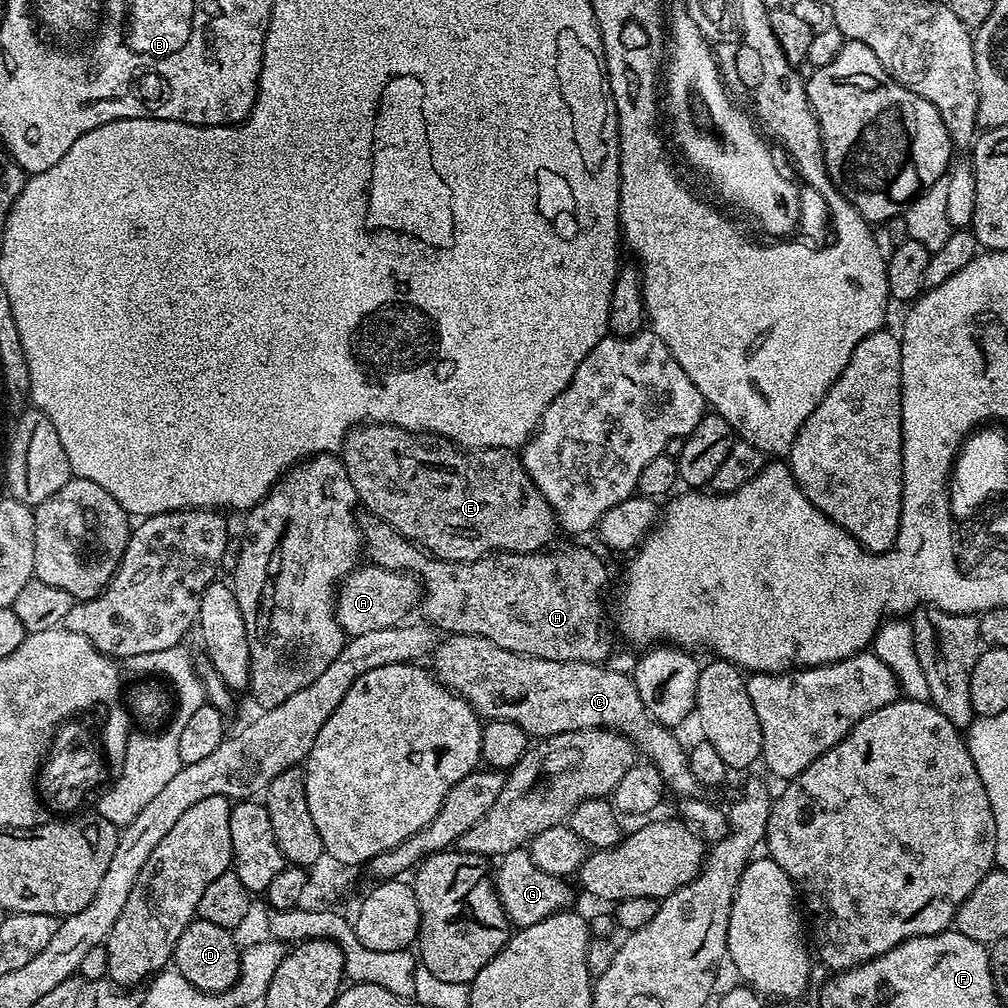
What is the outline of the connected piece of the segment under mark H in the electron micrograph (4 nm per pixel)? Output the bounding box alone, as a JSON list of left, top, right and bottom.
[374,523,612,662]

